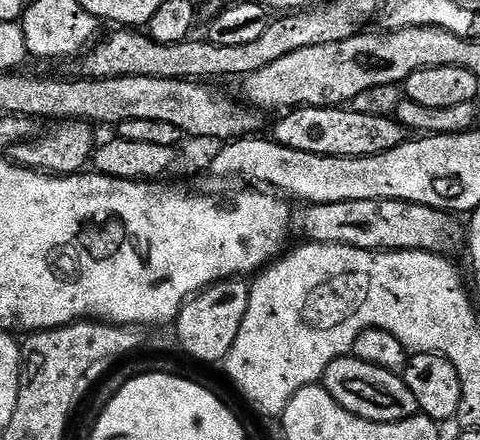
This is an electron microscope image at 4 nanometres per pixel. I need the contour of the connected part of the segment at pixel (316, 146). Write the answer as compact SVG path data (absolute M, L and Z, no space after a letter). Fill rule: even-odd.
M300 106L283 113L274 126L273 141L296 152L319 154L321 158L363 158L392 152L404 141L404 127L391 116L364 116L337 106Z

